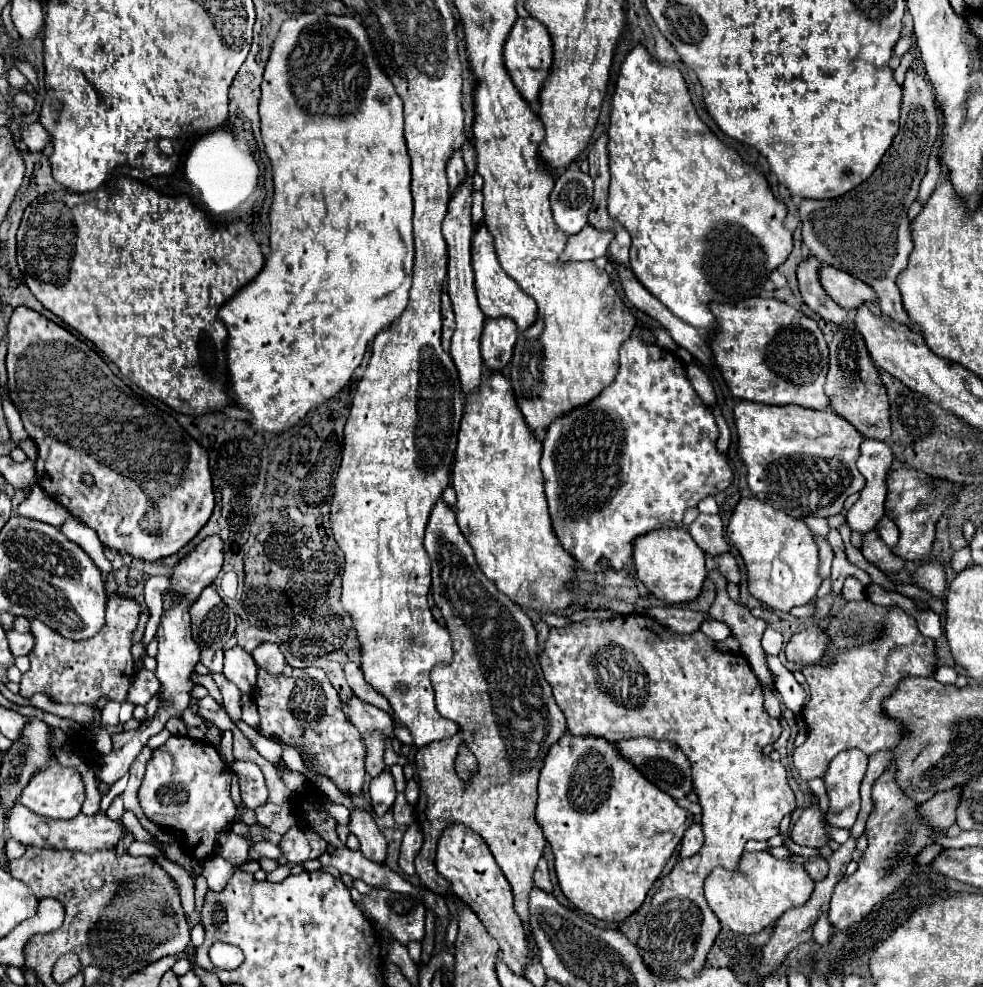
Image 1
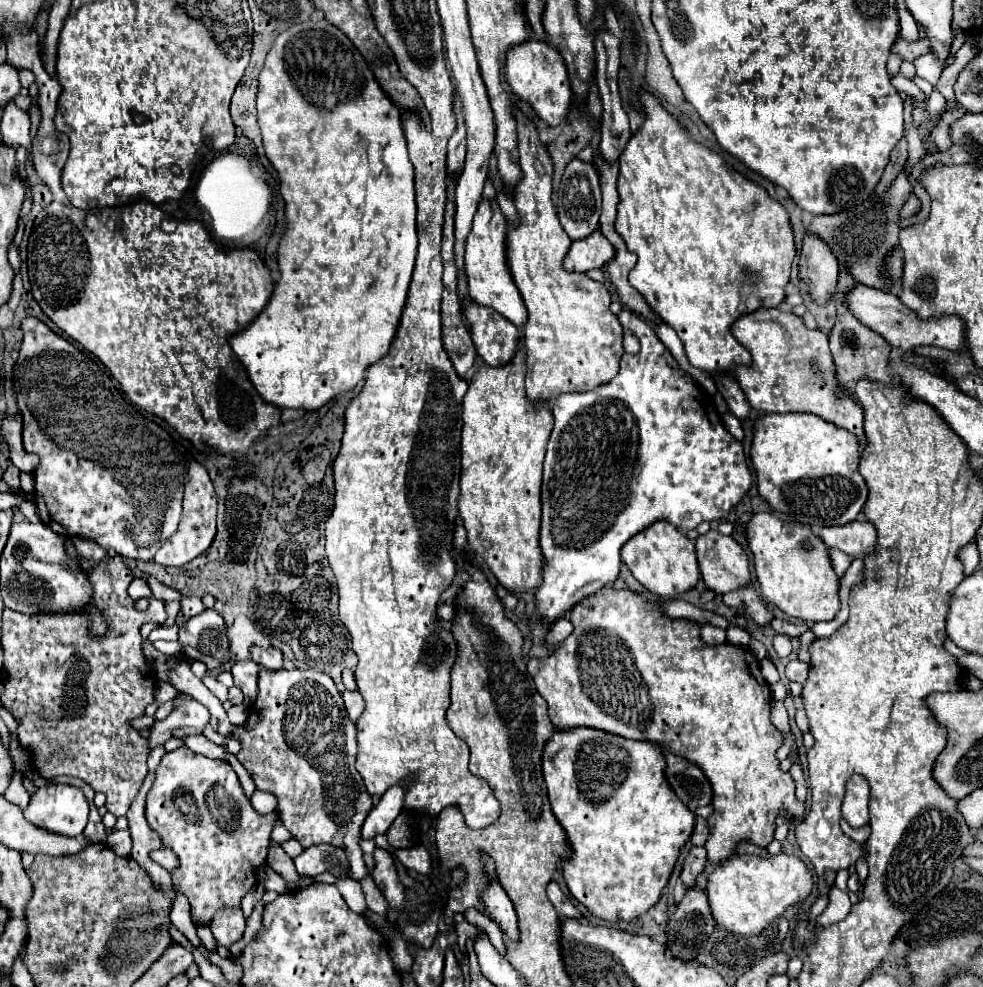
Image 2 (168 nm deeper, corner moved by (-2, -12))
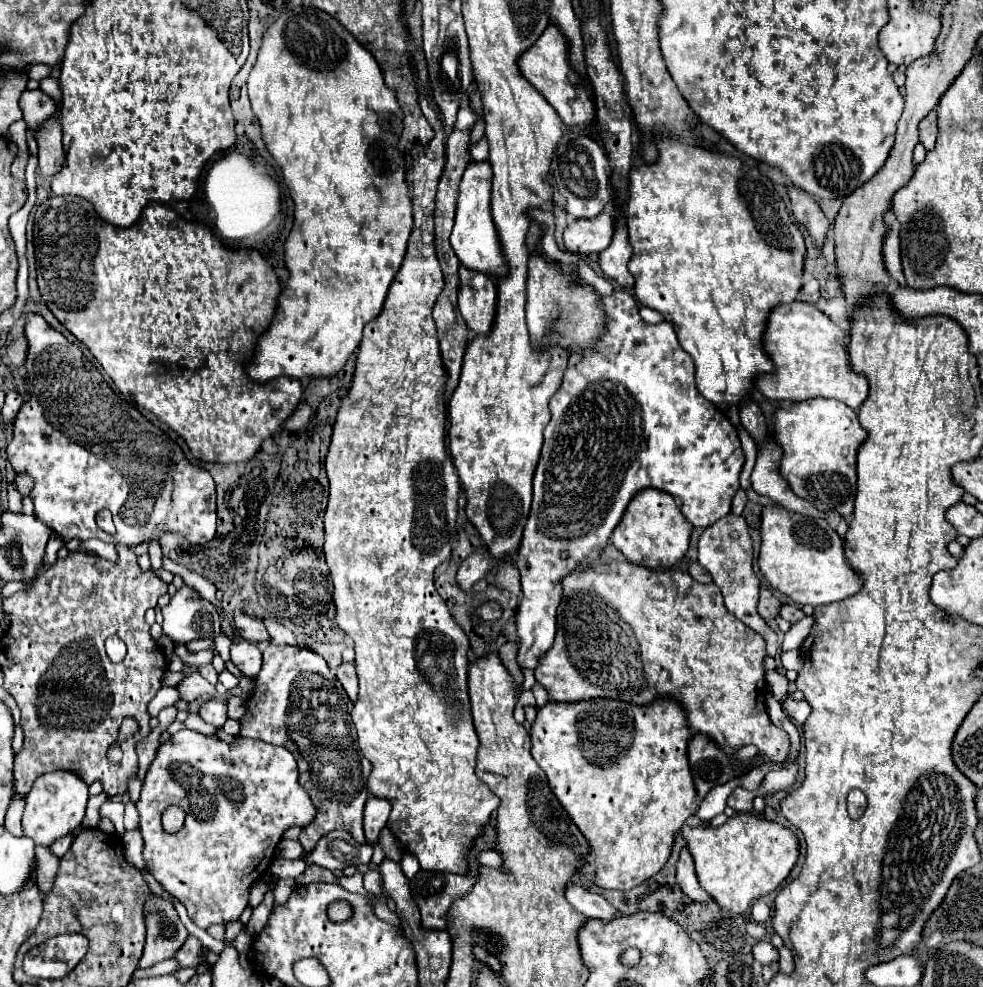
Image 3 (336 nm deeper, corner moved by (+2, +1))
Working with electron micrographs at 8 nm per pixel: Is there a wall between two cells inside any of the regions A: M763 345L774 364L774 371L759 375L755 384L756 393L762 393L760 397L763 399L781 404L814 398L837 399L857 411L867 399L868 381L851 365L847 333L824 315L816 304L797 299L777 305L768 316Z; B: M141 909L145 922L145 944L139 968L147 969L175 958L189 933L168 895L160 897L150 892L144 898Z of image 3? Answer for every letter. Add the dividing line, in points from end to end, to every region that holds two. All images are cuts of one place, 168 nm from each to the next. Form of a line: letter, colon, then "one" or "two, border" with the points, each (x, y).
A: one
B: one

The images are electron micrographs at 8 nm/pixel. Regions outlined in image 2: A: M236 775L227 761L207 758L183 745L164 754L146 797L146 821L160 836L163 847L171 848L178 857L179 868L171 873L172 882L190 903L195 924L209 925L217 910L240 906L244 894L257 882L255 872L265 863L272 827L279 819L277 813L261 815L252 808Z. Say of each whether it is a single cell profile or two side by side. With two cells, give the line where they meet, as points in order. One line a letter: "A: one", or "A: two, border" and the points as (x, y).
A: one

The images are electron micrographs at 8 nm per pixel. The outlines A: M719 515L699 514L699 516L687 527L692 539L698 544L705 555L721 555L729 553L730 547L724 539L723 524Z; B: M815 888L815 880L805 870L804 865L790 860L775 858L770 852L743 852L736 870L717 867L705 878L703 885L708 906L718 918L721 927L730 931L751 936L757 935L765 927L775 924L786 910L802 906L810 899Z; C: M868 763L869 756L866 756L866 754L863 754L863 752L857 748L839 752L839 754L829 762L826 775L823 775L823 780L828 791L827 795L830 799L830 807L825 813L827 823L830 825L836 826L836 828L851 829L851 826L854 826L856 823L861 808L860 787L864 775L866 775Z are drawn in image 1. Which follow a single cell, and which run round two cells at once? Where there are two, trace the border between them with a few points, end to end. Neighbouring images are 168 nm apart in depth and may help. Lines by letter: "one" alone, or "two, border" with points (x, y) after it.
A: one
B: one
C: one

